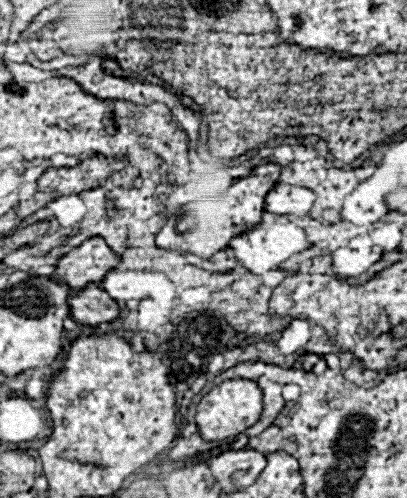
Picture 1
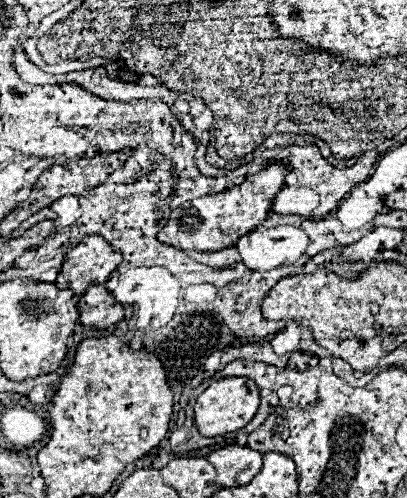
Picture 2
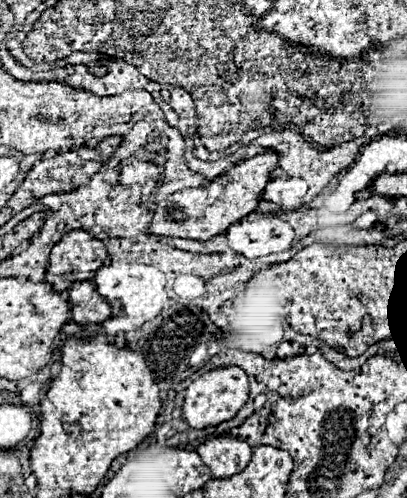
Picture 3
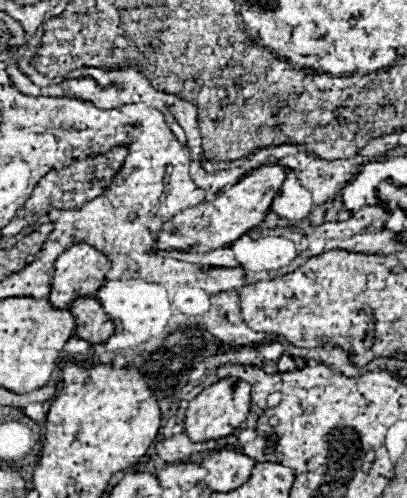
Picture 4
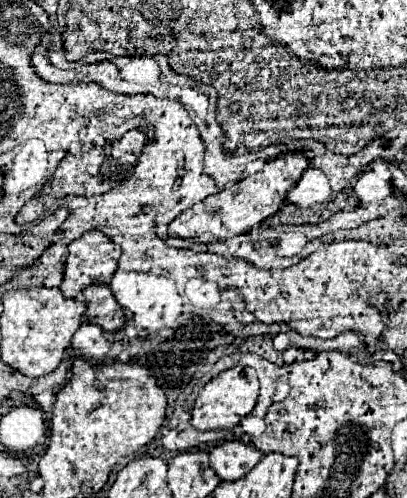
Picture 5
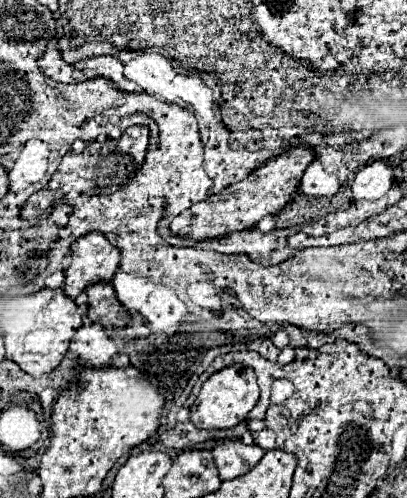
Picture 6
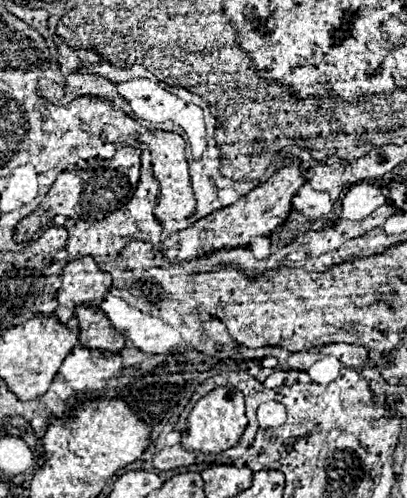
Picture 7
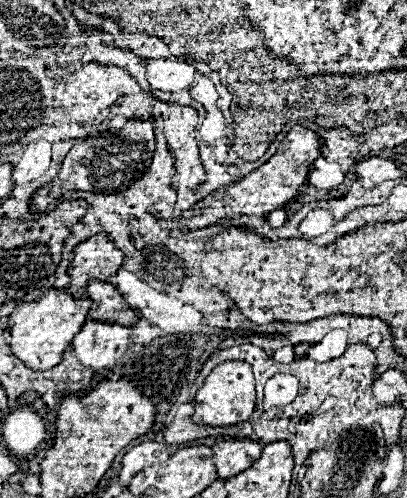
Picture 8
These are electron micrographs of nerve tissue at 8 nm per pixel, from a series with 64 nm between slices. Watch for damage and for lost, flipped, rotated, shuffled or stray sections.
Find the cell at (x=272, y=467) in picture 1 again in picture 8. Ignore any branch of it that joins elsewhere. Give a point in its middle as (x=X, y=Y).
(x=266, y=484)

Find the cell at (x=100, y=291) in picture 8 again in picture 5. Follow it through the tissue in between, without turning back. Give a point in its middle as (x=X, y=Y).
(x=103, y=310)

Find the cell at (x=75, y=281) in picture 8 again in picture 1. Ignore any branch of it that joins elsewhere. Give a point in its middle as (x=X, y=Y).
(x=88, y=263)

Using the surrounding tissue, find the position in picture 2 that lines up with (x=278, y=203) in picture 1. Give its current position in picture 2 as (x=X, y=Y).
(x=280, y=207)

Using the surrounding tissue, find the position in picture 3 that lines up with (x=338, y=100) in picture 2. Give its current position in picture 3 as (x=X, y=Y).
(x=320, y=90)

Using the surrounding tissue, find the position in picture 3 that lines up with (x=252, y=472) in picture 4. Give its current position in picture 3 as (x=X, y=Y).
(x=249, y=456)

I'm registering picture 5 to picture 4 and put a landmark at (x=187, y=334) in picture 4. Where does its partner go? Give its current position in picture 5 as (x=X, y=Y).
(x=197, y=325)

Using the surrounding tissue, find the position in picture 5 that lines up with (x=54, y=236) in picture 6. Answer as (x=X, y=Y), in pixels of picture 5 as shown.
(x=54, y=236)

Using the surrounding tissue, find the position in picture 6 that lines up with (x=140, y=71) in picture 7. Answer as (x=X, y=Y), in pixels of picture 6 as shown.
(x=152, y=46)

